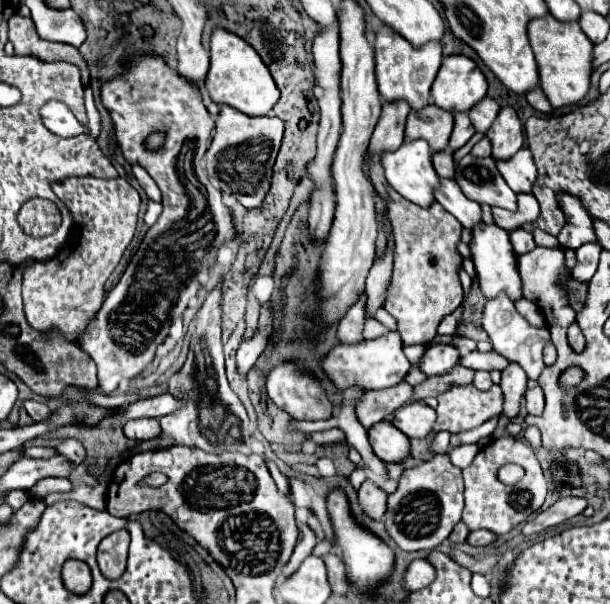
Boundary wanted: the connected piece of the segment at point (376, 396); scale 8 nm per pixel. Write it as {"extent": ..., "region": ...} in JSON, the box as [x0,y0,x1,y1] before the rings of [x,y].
{"extent":[356,381,412,429],"region":[[[404,381],[390,389],[382,391],[368,391],[356,401],[356,417],[358,421],[370,429],[390,413],[394,413],[398,407],[402,407],[412,397],[412,387]]]}

